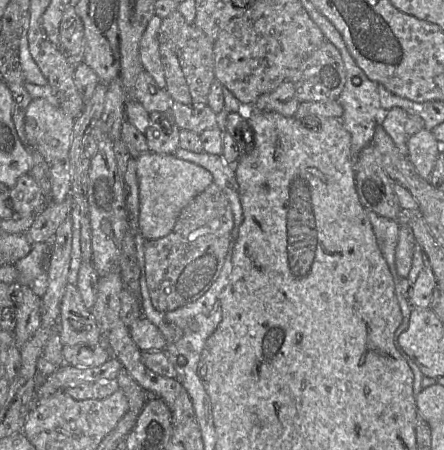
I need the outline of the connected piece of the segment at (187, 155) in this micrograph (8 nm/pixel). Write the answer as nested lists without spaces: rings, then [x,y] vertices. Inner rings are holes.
[[[179,148],[174,156],[195,163],[213,175],[213,183],[225,193],[234,215],[234,228],[232,230],[232,242],[238,236],[239,227],[243,221],[242,206],[239,196],[239,188],[236,180],[234,166],[225,162],[222,156],[203,153],[194,153]]]

